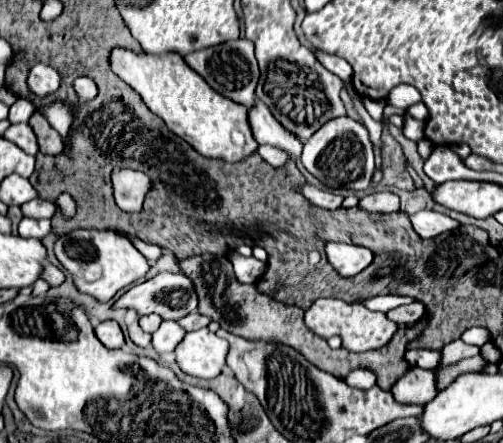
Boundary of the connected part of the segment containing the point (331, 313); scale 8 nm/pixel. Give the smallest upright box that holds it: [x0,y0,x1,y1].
[305,299,397,351]

